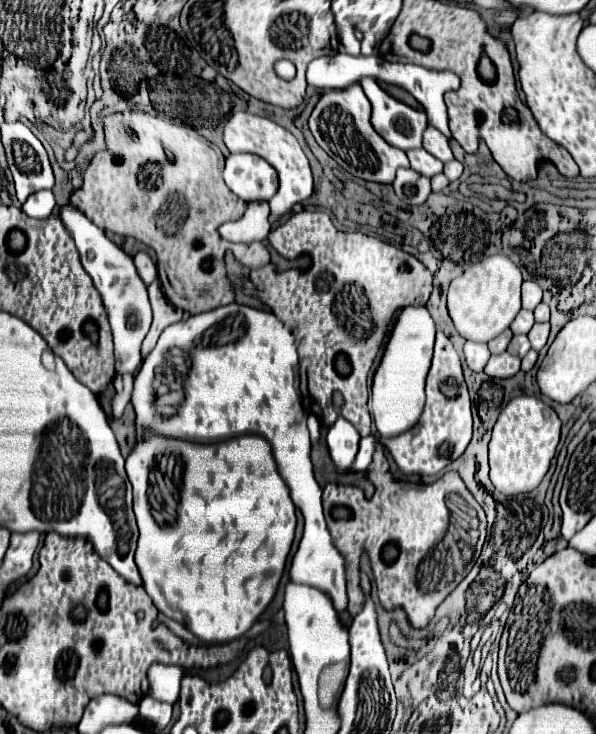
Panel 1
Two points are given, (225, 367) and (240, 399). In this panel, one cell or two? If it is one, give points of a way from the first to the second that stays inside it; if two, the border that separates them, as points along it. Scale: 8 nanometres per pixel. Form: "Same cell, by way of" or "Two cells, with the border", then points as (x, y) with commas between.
Same cell, by way of (236, 384)

